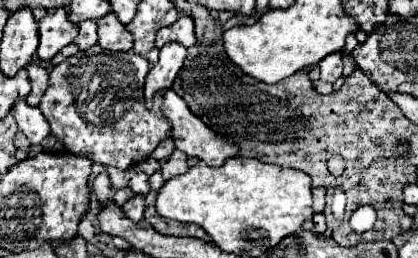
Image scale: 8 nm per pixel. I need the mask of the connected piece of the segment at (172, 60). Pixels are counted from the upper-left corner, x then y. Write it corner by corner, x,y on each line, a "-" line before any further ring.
166,44
164,48
160,48
160,60
158,64
148,72
146,76
146,86
144,86
144,98
146,104
150,108
152,98
156,92
168,90
178,74
178,70
182,68
186,58
186,48
178,46
178,44

